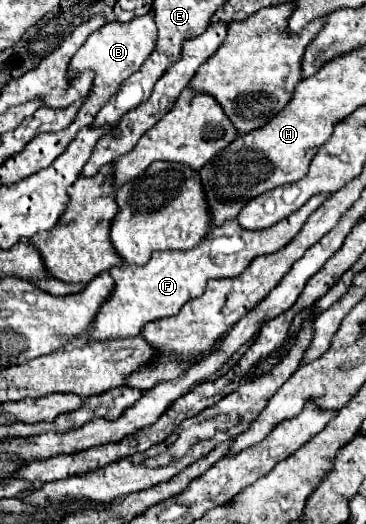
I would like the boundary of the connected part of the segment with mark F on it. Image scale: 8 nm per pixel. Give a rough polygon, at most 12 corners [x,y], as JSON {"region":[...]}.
{"region":[[324,195],[268,231],[228,221],[190,251],[110,271],[84,343],[140,335],[206,281],[236,277],[302,229]]}

